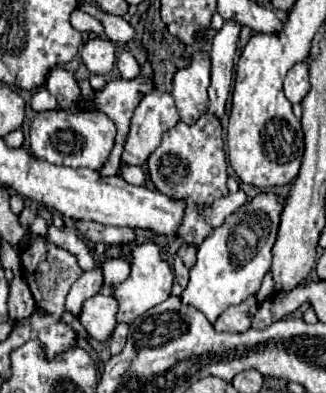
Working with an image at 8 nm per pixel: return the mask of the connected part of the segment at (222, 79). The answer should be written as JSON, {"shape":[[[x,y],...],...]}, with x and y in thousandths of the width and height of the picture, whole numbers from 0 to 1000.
{"shape":[[[712,51],[687,61],[687,71],[663,87],[650,102],[650,214],[644,214],[644,275],[638,290],[681,305],[693,280],[693,254],[706,239],[706,209],[712,209],[712,153],[724,137],[724,107],[730,107],[736,66]]]}

